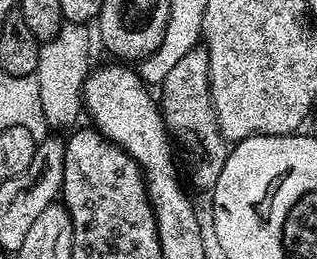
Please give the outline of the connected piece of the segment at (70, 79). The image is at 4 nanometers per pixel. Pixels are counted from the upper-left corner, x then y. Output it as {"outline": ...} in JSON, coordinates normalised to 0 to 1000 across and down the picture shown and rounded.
{"outline":[[[205,85],[196,116],[167,154],[139,158],[123,185],[120,255],[110,290],[126,336],[129,417],[158,490],[227,490],[259,413],[259,351],[274,282],[287,251],[287,139],[284,104],[265,93]]]}

